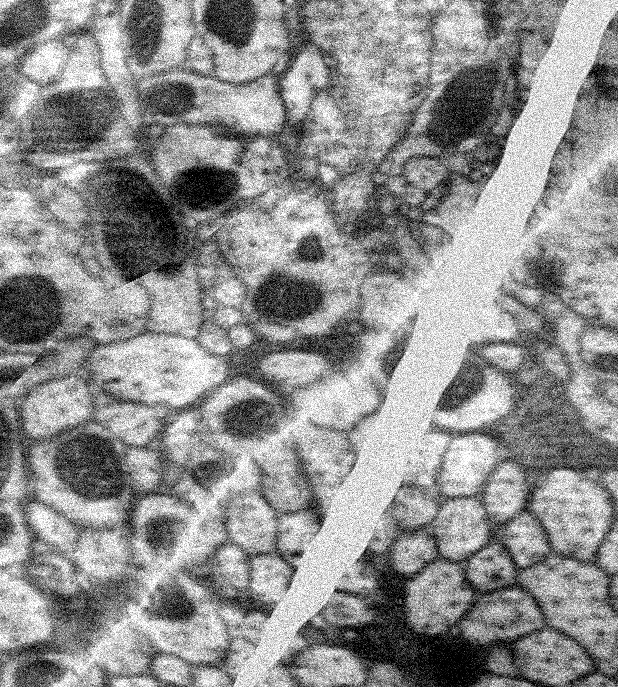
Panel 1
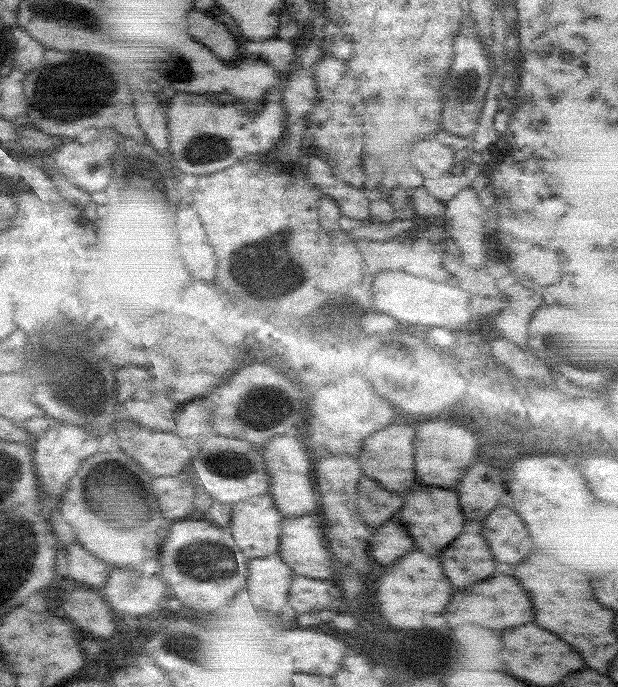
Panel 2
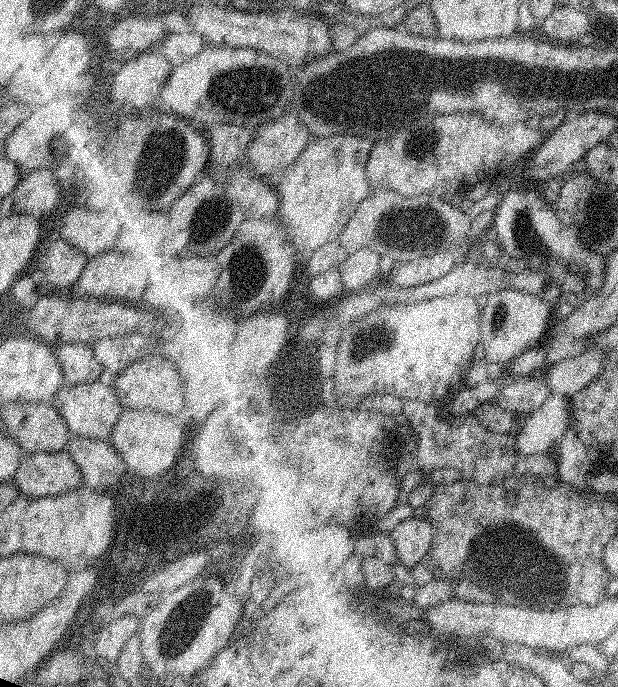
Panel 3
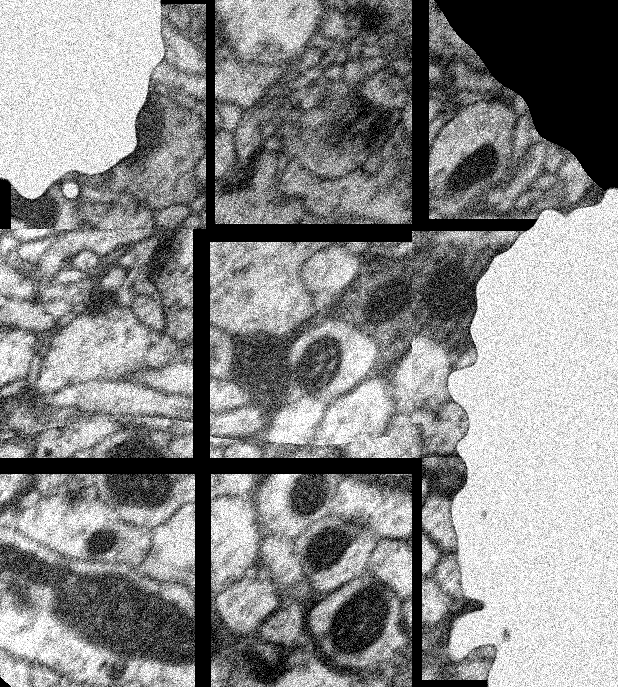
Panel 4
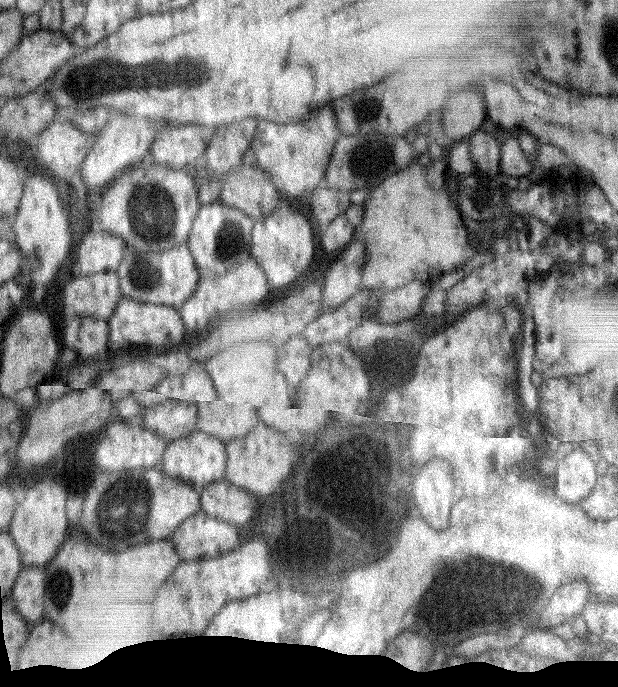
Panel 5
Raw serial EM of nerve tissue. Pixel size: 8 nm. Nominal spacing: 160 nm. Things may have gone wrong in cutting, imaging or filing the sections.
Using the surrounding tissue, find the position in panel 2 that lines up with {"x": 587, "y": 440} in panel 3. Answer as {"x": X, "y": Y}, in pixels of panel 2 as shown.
{"x": 289, "y": 22}

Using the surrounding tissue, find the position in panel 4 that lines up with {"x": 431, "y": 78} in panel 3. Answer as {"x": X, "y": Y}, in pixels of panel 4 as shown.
{"x": 56, "y": 611}

